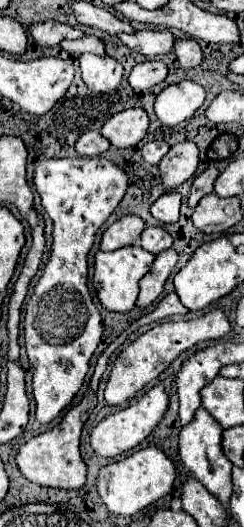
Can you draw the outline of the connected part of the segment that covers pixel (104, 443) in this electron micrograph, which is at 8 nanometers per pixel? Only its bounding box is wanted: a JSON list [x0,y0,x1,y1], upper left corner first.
[90,384,168,458]

